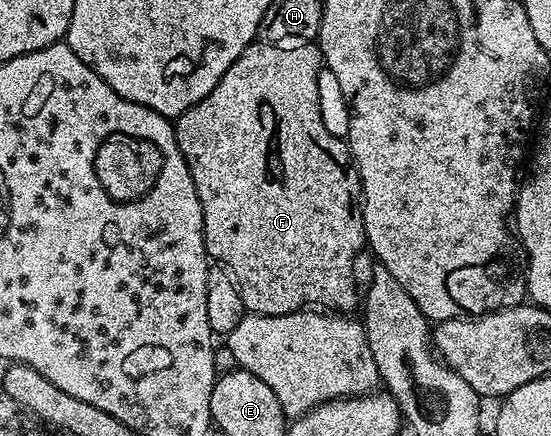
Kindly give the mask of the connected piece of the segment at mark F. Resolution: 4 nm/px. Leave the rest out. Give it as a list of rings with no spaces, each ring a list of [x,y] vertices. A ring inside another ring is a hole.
[[[257,40],[255,43],[246,46],[242,51],[242,55],[238,55],[238,59],[234,59],[232,66],[226,71],[226,75],[222,75],[222,79],[218,79],[218,83],[214,87],[214,91],[210,91],[210,95],[203,97],[198,103],[194,103],[194,107],[190,107],[182,116],[175,118],[174,128],[176,131],[176,142],[182,151],[182,155],[186,159],[186,167],[190,171],[190,175],[194,179],[194,187],[198,191],[198,199],[202,203],[202,219],[204,220],[204,246],[208,252],[209,258],[217,266],[228,270],[228,273],[236,280],[238,287],[238,295],[242,295],[242,303],[245,310],[258,315],[286,315],[287,313],[296,313],[299,309],[307,309],[309,307],[319,307],[324,311],[335,311],[341,315],[351,314],[352,308],[358,305],[358,285],[356,289],[356,281],[352,278],[352,272],[356,269],[356,256],[360,252],[365,252],[366,242],[364,240],[364,210],[362,208],[362,198],[360,195],[360,176],[356,170],[356,163],[352,160],[352,153],[348,150],[348,142],[343,136],[335,137],[328,130],[328,125],[324,122],[324,113],[320,110],[320,69],[322,73],[322,58],[320,56],[320,47],[316,43],[292,43],[285,47],[280,43],[269,43]]]

